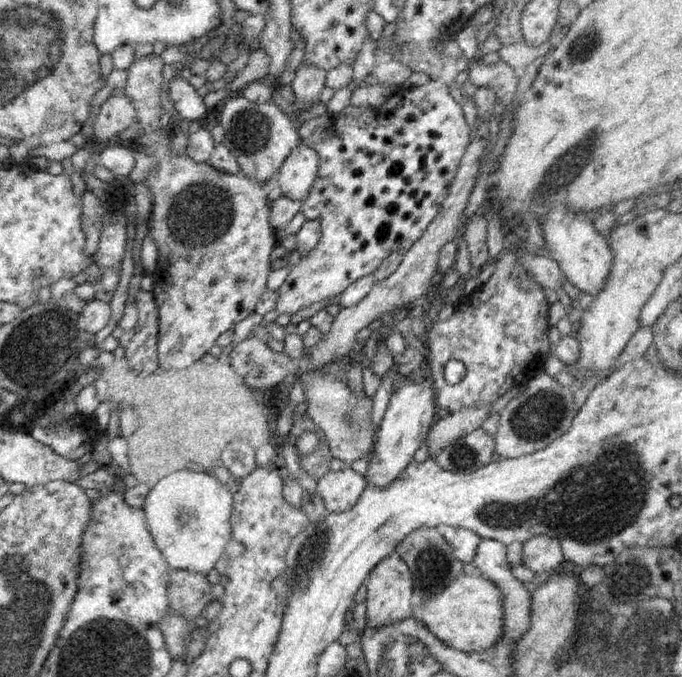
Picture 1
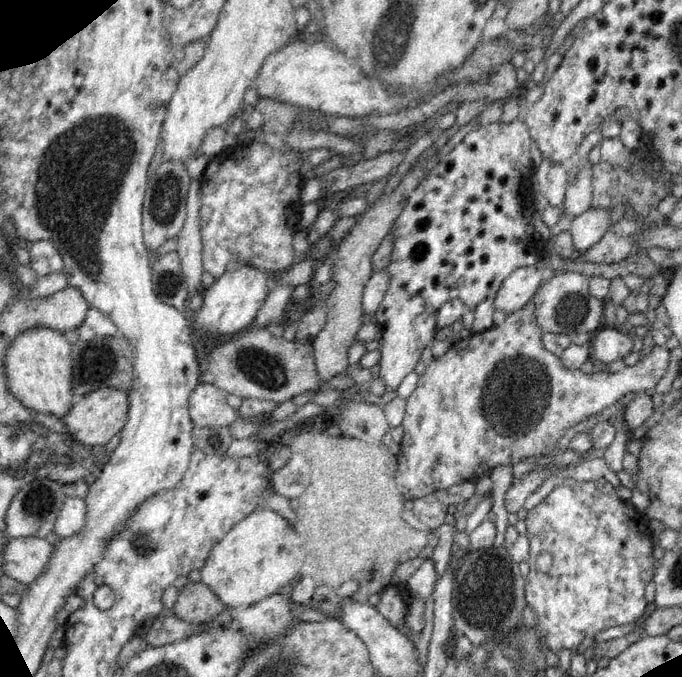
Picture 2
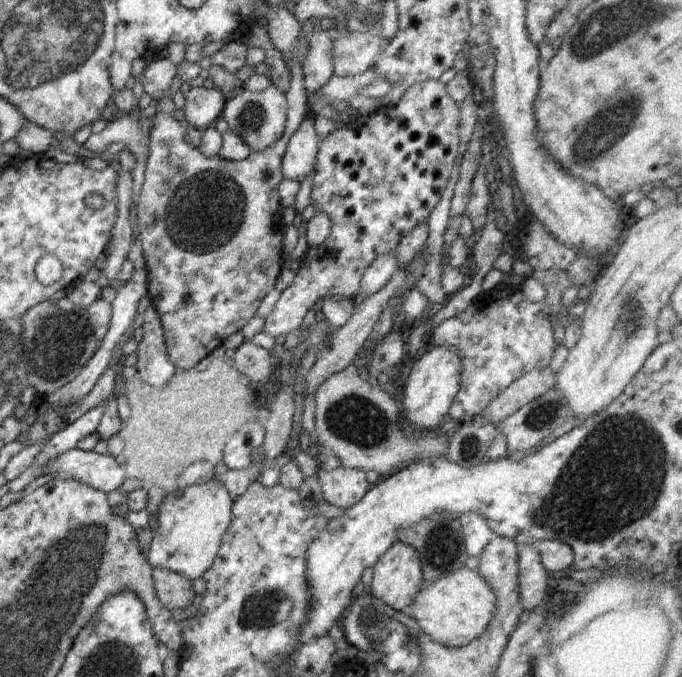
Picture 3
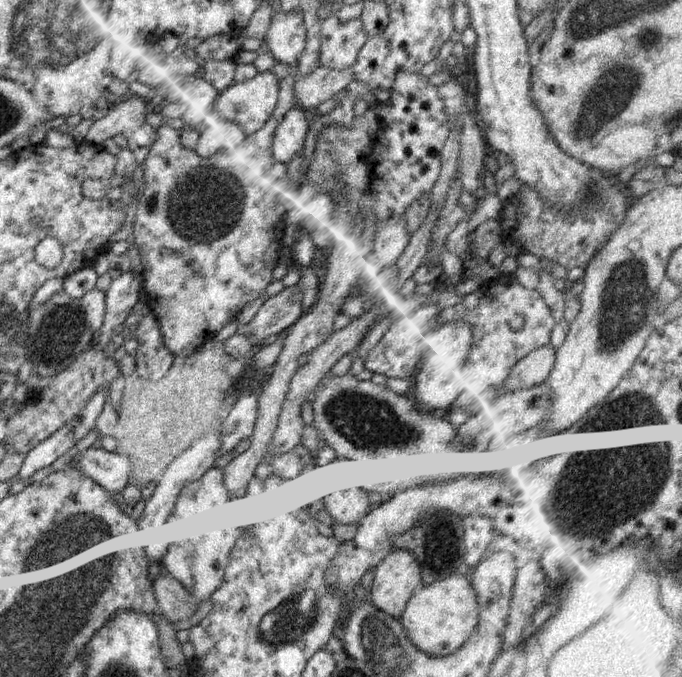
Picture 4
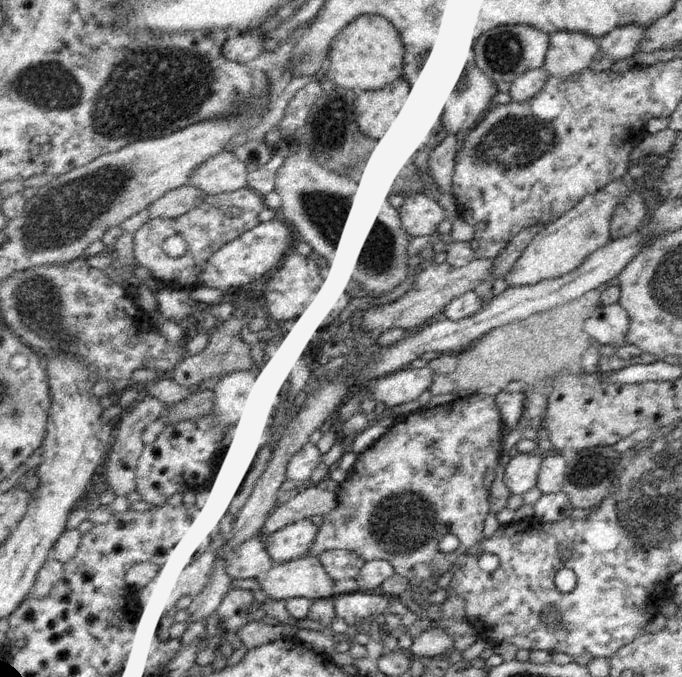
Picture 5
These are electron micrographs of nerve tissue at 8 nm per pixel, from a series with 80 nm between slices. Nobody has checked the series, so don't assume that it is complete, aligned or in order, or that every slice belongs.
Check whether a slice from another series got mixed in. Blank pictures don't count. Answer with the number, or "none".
none

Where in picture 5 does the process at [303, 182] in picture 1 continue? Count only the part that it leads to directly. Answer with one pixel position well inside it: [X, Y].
[293, 540]

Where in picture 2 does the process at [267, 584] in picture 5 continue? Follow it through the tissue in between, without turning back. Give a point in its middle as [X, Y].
[562, 304]

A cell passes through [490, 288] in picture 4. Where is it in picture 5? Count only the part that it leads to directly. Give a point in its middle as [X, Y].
[207, 226]

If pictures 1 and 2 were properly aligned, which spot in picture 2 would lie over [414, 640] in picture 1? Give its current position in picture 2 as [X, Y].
[36, 424]

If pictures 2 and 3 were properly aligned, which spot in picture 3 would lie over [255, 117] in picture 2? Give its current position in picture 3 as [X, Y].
[572, 298]

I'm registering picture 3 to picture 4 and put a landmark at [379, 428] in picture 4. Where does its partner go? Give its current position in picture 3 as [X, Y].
[383, 435]

